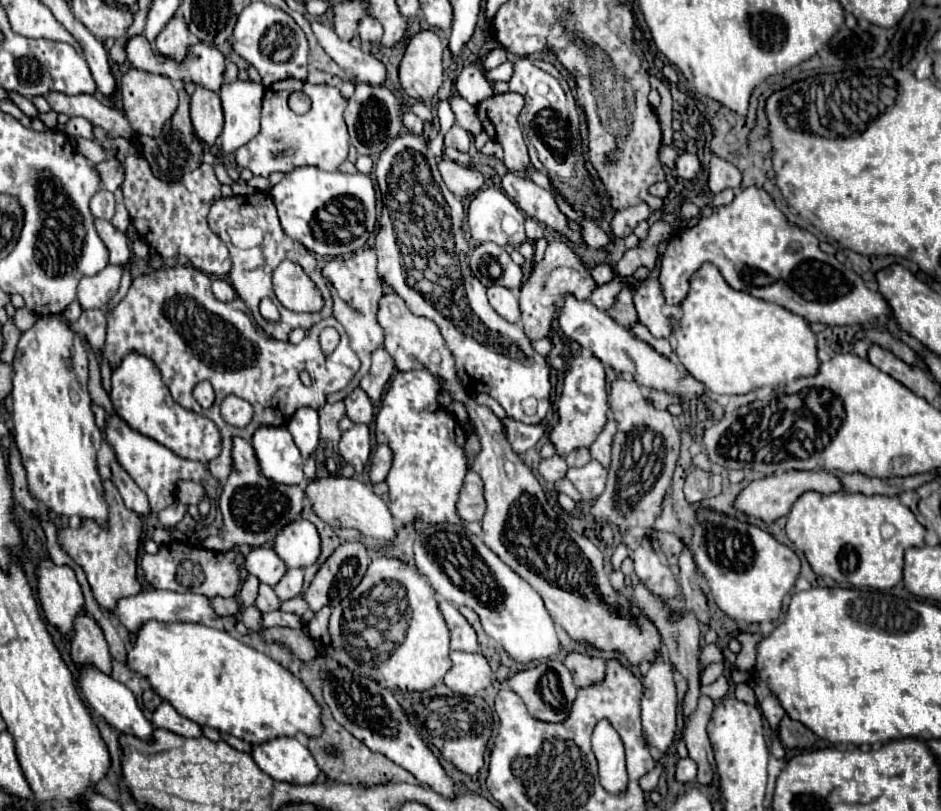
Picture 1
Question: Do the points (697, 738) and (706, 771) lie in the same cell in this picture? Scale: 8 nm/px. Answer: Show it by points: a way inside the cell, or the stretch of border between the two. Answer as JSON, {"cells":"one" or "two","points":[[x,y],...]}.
{"cells":"one","points":[[702,755]]}

